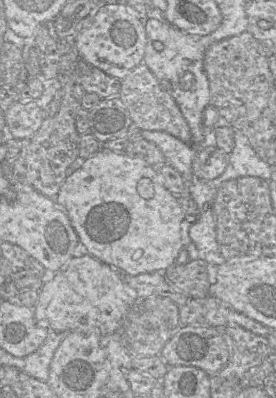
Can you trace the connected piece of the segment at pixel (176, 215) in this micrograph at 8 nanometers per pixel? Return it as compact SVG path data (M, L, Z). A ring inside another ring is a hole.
M101 148L73 174L66 176L55 202L65 211L80 242L94 258L115 267L119 273L136 276L144 273L162 272L172 267L184 248L181 238L183 210L174 196L164 186L164 178L157 168L140 158L133 158L124 152ZM141 178L149 178L154 186L151 199L142 198L137 192Z

